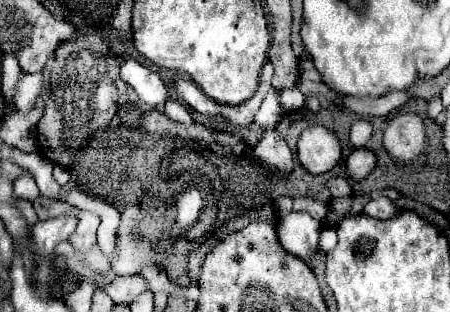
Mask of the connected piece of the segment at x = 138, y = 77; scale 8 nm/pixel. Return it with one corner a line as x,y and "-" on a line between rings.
127,60
121,64
121,72
119,72
121,80
127,82
137,96
151,106
157,106
161,102
167,100
169,92
167,86
163,84
163,80
159,78
159,74
155,74
153,70
141,66
137,60

